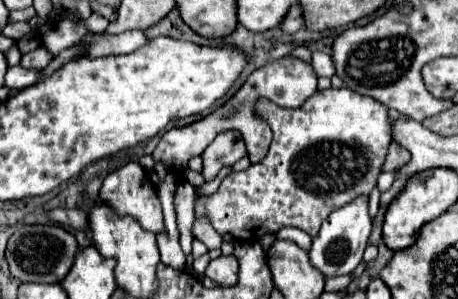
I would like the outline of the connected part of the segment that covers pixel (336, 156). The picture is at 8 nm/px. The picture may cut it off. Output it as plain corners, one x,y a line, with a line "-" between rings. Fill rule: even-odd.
348,87
316,91
300,109
272,109
272,105
260,103
260,115
268,117
274,139
266,157
260,163
250,165
244,171
232,171
220,183
218,191
210,197
196,197
196,215
210,217
214,229
220,235
230,233
236,241
256,241
266,233
278,233
282,227
298,227
310,237
316,237
322,221
340,205
352,201
360,193
370,193
380,175
388,145
392,143
390,117
386,107
370,97
352,93

